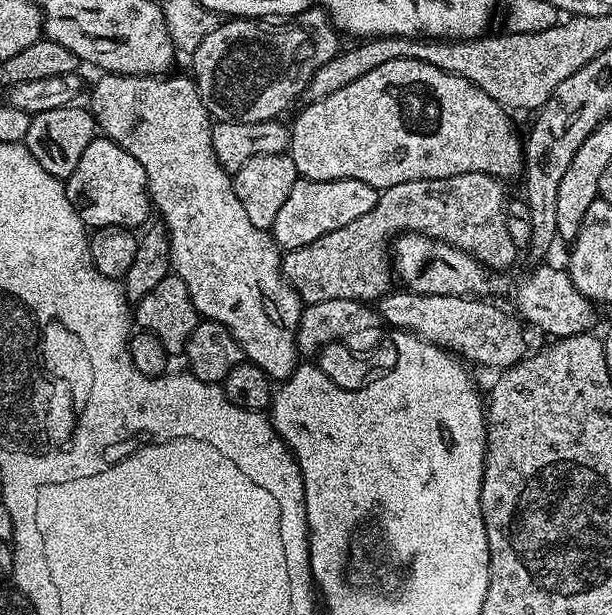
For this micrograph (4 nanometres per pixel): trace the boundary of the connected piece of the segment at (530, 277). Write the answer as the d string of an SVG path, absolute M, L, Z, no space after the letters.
M536 265L531 268L535 270L516 280L515 287L511 290L511 298L515 301L514 309L518 317L528 327L536 326L537 329L552 334L550 337L555 340L588 333L595 322L596 307L585 296L581 296L581 292L577 292L566 269L559 267L558 270L555 266L547 265Z

